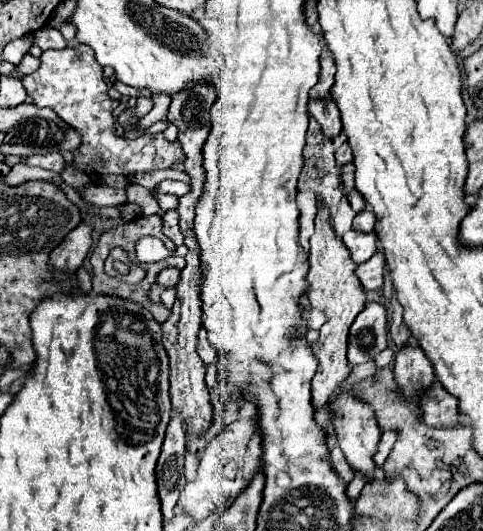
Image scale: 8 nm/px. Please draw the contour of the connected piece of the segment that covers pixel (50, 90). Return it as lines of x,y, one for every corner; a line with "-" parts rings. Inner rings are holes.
81,43
75,49
65,47
59,51
43,51
41,67
25,75
23,87
27,95
33,97
35,105
51,107
67,125
71,125
81,135
79,149
73,151
73,161
67,165
73,171
87,175
133,175
139,171
157,171
183,167
183,149
179,141
169,143
163,133
143,135
137,139
125,139
115,135
113,111
119,101
111,99
107,93
107,83
103,79
103,67
95,61
95,51

